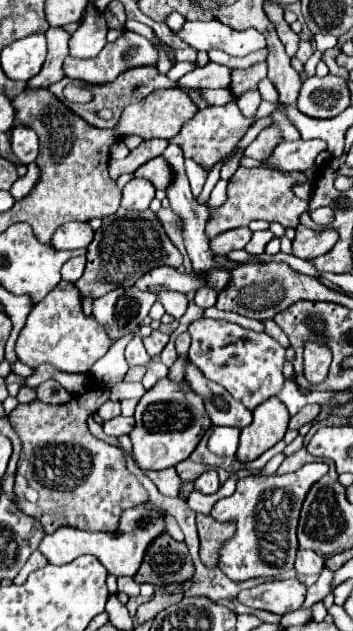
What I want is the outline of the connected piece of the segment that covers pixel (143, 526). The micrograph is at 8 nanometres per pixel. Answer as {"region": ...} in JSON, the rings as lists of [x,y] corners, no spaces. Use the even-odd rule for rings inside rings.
{"region":[[[132,507],[122,513],[118,533],[88,533],[74,527],[58,527],[54,533],[46,535],[40,541],[38,549],[48,559],[48,563],[54,565],[64,565],[80,555],[94,555],[108,569],[108,573],[120,577],[136,573],[144,557],[144,549],[148,547],[148,541],[152,541],[152,537],[158,537],[160,533],[164,533],[164,519],[156,511],[144,507]]]}

